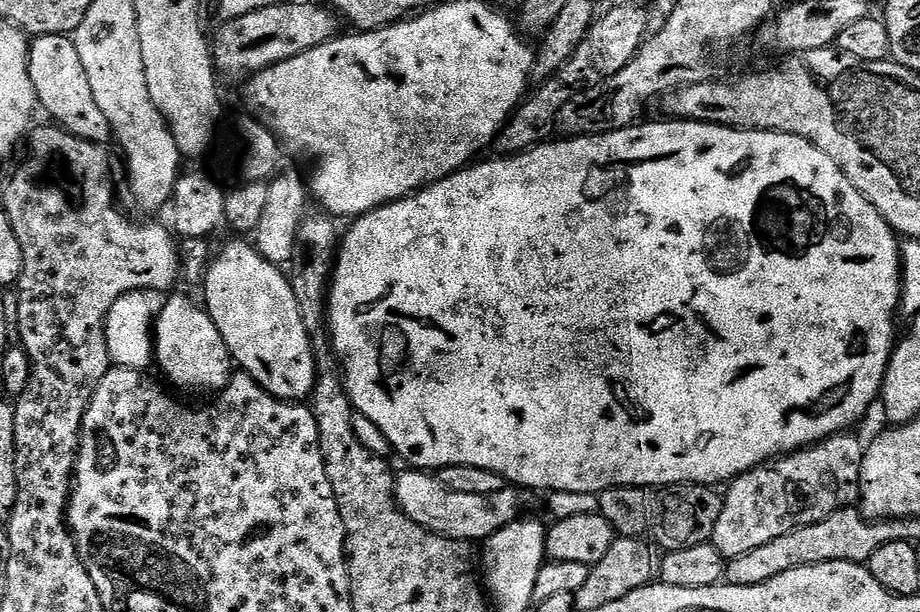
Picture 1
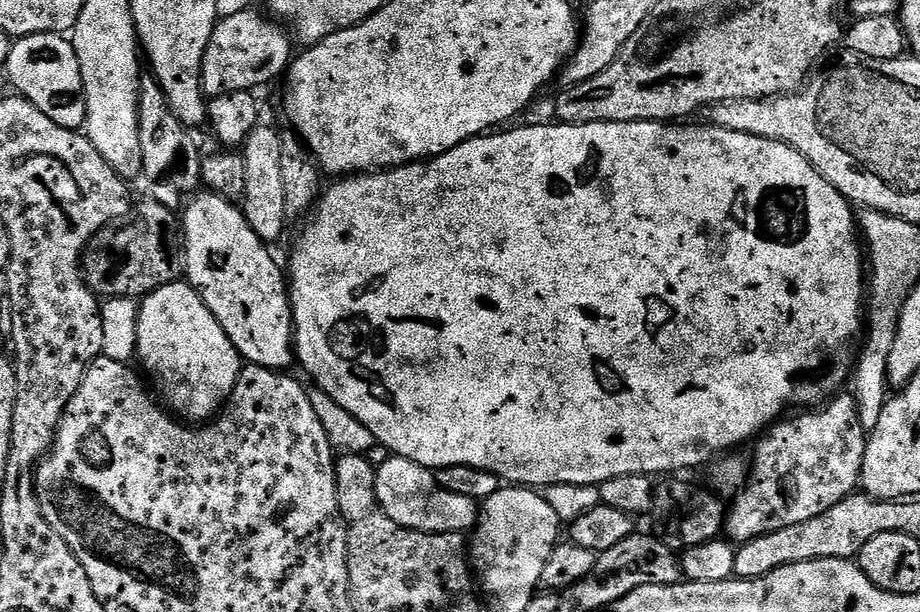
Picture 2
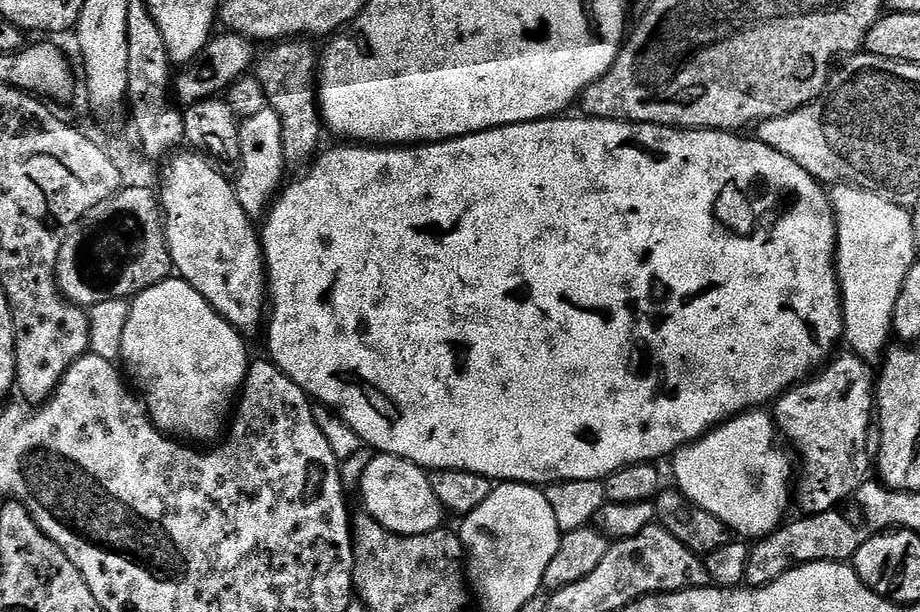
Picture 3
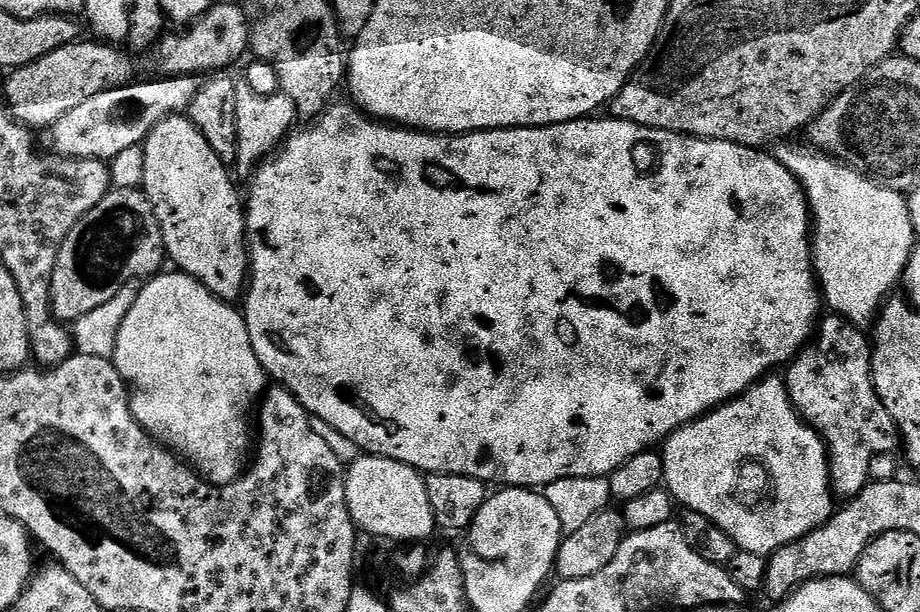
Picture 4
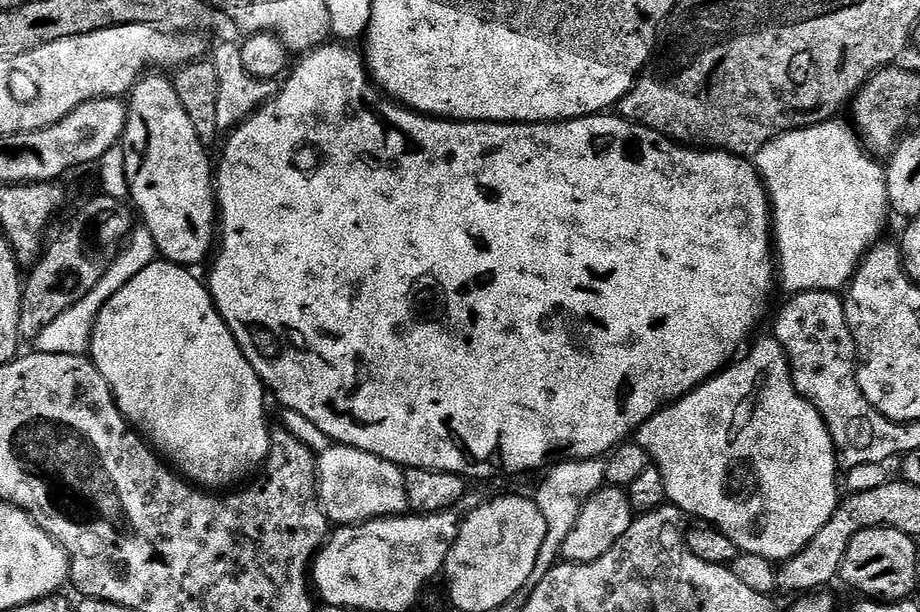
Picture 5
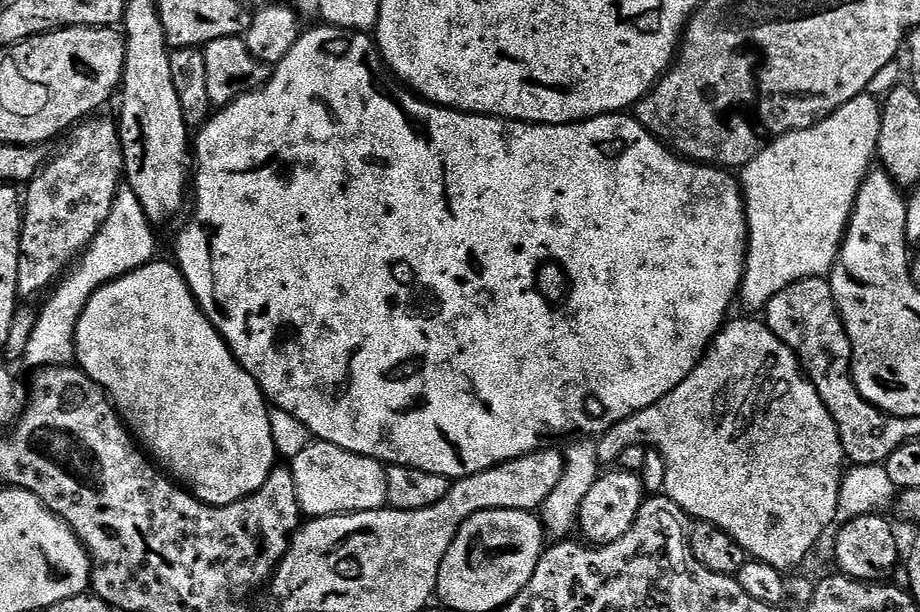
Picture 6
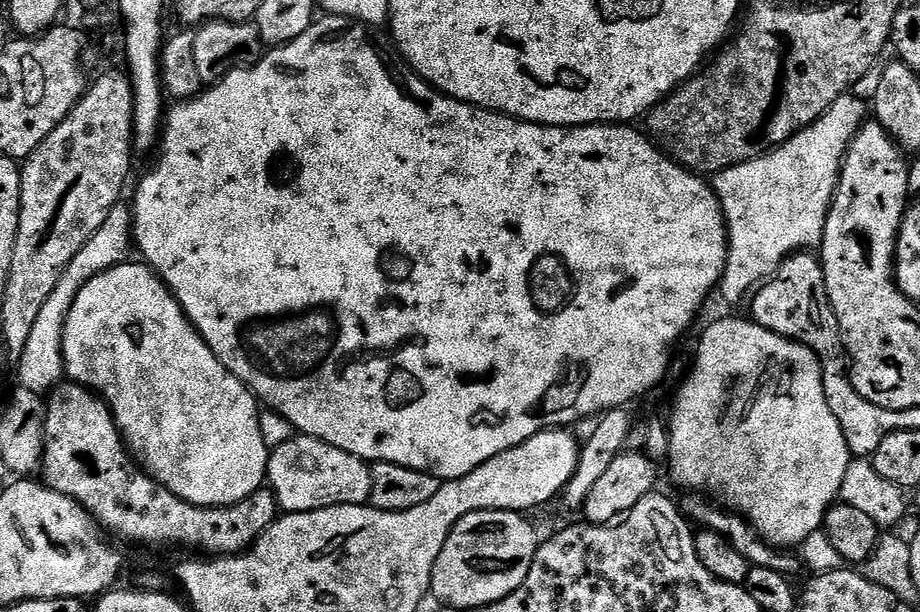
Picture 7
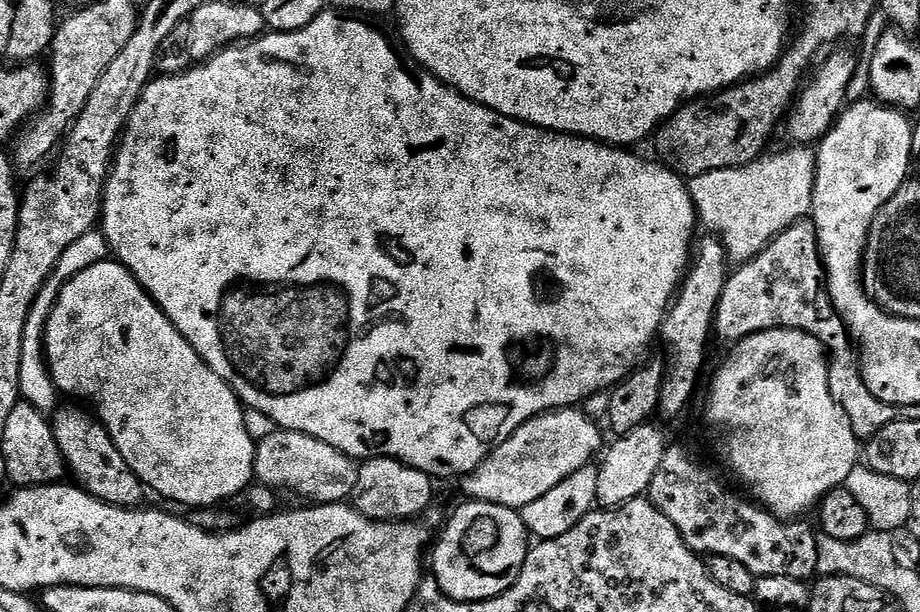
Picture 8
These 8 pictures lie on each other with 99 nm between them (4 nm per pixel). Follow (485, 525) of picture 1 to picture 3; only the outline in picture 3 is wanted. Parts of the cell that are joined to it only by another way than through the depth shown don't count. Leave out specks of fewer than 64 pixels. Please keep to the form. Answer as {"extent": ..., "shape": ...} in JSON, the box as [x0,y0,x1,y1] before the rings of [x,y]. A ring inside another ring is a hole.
{"extent":[360,455,446,536],"shape":[[[373,455],[373,460],[360,476],[360,496],[364,499],[363,511],[373,516],[386,530],[400,536],[421,536],[437,531],[446,519],[444,507],[434,494],[429,473],[419,464],[400,456]]]}

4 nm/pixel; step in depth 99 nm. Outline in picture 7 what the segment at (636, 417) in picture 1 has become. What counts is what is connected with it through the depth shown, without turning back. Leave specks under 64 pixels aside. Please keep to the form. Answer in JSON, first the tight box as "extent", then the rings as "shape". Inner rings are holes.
{"extent":[131,15,728,482],"shape":[[[321,15],[300,37],[265,51],[257,64],[236,68],[227,78],[201,91],[192,100],[177,103],[176,109],[167,113],[162,124],[162,139],[158,144],[160,157],[152,172],[141,178],[136,188],[136,201],[131,201],[132,235],[135,247],[138,252],[140,248],[144,255],[141,256],[143,263],[172,291],[188,320],[208,343],[210,350],[214,350],[222,366],[237,376],[265,409],[286,418],[297,433],[325,440],[330,446],[338,446],[338,450],[346,450],[346,454],[354,454],[360,460],[406,466],[410,470],[430,474],[441,482],[461,480],[466,474],[478,470],[478,466],[490,462],[490,458],[534,438],[534,434],[567,425],[573,417],[582,419],[631,405],[631,400],[658,387],[672,364],[672,347],[687,334],[704,299],[717,291],[724,277],[724,267],[728,261],[728,225],[724,223],[724,212],[711,183],[703,175],[688,171],[664,155],[643,131],[635,132],[635,127],[622,124],[551,128],[548,124],[531,124],[529,120],[515,120],[513,116],[503,116],[501,112],[491,112],[489,108],[464,104],[461,100],[437,92],[416,75],[403,59],[395,55],[384,57],[384,48],[372,37],[372,32],[369,25],[348,20],[344,16]]]}

